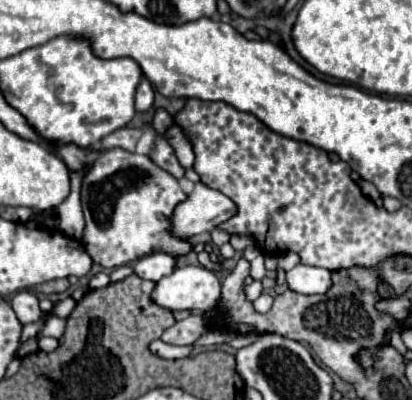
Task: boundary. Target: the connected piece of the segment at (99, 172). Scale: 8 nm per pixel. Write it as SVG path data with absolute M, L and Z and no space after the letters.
M50 144L72 172L86 168L82 178L82 208L86 230L82 238L84 250L104 268L118 268L154 250L182 256L192 246L170 234L170 216L178 202L186 198L178 180L156 166L148 156L126 152L122 148L92 150L76 144Z

